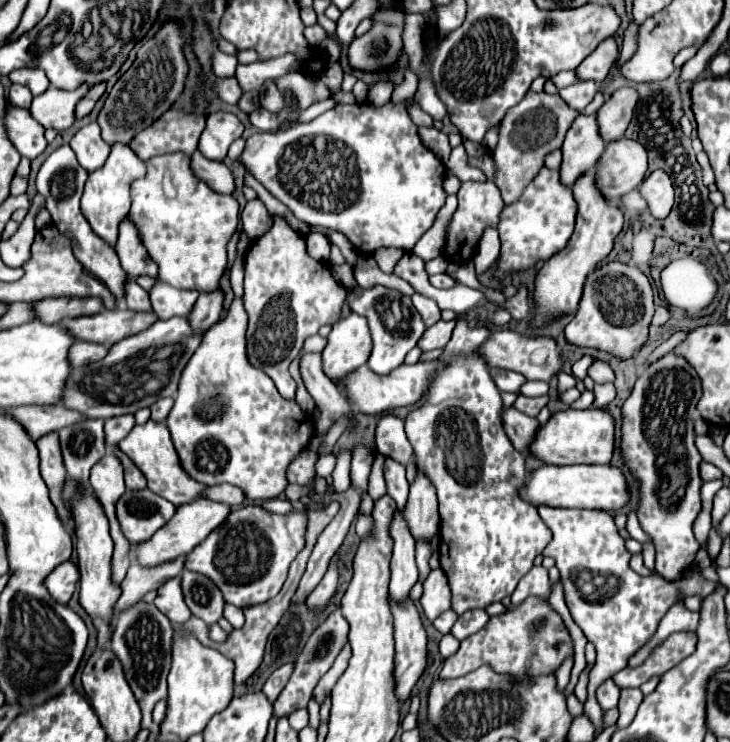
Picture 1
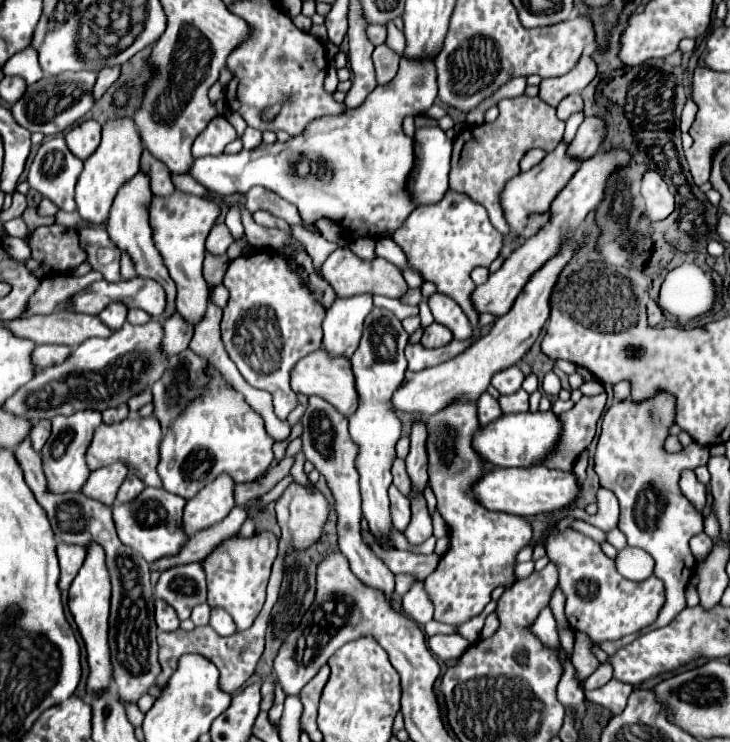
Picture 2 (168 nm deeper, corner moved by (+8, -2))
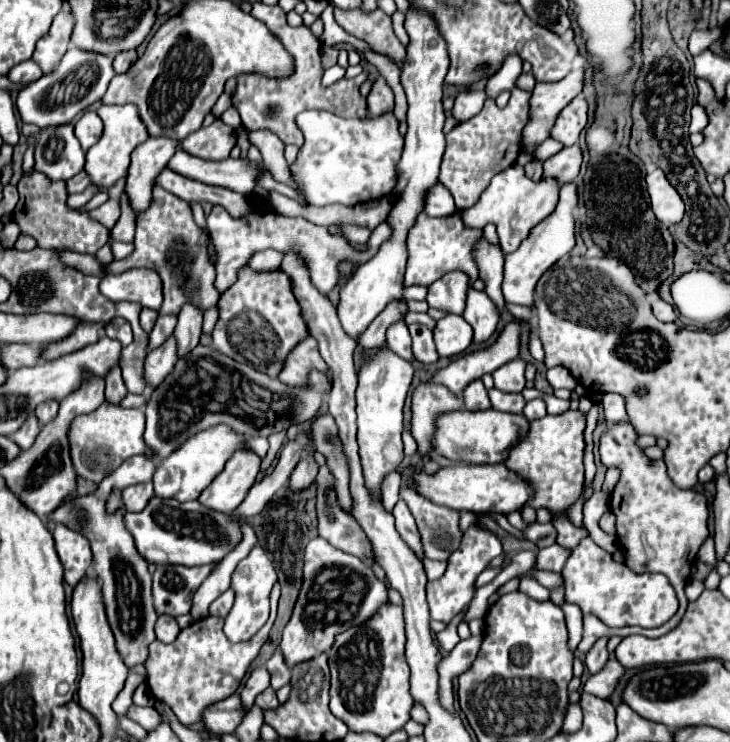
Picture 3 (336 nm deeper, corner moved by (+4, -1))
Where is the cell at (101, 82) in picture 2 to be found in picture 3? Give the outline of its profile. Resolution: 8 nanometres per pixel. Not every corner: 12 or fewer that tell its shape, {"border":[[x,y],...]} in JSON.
{"border":[[120,52],[114,58],[114,72],[124,74],[134,62],[136,52]]}

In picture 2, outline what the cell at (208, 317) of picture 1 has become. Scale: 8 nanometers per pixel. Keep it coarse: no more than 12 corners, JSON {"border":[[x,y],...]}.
{"border":[[178,313],[164,321],[162,353],[188,347],[194,327]]}

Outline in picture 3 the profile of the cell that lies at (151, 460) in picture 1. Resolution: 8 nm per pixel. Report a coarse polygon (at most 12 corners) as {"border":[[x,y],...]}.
{"border":[[110,406],[74,420],[74,470],[98,484],[144,442],[144,412]]}

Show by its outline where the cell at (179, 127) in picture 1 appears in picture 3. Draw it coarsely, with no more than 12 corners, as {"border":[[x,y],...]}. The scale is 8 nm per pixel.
{"border":[[154,186],[134,252],[104,272],[148,268],[164,282],[160,314],[220,298],[190,204]]}

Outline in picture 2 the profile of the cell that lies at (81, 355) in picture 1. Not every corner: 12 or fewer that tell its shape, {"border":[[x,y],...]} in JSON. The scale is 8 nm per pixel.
{"border":[[36,345],[34,365],[62,363],[70,349],[62,345]]}

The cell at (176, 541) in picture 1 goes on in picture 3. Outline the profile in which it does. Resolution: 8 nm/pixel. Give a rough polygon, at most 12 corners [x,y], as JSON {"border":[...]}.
{"border":[[252,450],[236,452],[200,494],[210,510],[230,514],[258,472]]}

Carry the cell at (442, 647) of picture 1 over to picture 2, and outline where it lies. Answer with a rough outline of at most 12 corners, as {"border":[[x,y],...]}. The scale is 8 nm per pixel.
{"border":[[462,635],[429,637],[428,647],[440,661],[458,659],[470,645]]}

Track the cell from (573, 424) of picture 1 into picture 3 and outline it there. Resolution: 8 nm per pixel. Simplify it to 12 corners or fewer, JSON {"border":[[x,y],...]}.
{"border":[[446,412],[434,450],[458,462],[506,462],[528,436],[524,414]]}

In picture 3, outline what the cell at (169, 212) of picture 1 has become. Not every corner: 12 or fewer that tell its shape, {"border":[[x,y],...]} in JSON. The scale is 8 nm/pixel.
{"border":[[186,302],[174,330],[178,354],[190,352],[202,334],[202,308]]}

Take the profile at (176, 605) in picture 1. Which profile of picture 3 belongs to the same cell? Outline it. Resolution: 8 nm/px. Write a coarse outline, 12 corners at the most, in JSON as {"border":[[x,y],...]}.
{"border":[[162,614],[156,622],[158,640],[170,644],[180,626],[174,616]]}

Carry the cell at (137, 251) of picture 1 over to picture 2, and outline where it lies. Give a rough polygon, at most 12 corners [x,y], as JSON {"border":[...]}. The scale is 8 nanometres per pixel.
{"border":[[150,177],[118,191],[108,233],[140,277],[164,287],[164,317],[176,311],[176,285],[152,243]]}

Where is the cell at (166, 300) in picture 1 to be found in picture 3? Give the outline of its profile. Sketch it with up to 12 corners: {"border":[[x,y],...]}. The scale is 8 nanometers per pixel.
{"border":[[146,268],[104,276],[100,294],[160,310],[160,276]]}

